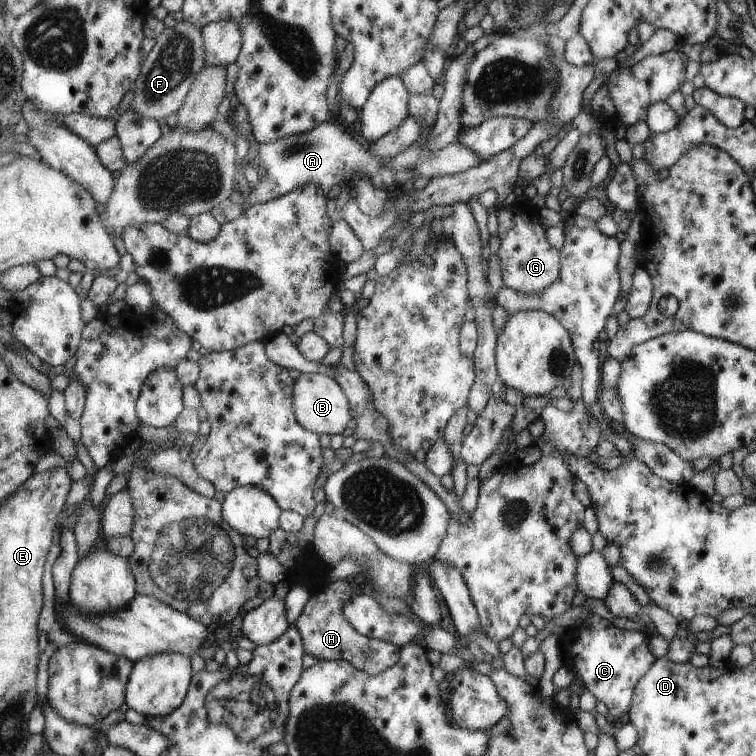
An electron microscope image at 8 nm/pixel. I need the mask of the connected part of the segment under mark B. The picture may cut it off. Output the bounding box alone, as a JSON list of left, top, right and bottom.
[292,373,351,434]

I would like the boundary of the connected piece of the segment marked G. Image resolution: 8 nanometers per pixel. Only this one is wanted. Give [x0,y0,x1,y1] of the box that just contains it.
[496,202,560,293]

